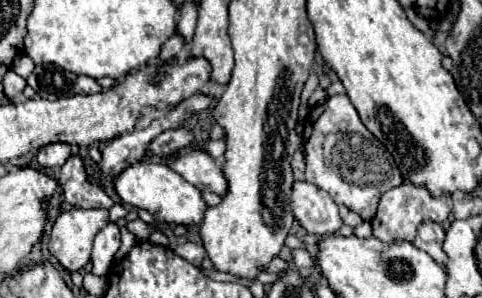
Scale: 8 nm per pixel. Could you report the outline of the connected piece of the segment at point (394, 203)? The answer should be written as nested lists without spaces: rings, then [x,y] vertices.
[[[401,184],[389,192],[385,192],[379,200],[379,206],[377,206],[377,214],[375,218],[371,220],[371,226],[373,226],[373,236],[391,244],[391,242],[401,242],[401,240],[413,240],[415,238],[415,232],[417,232],[417,226],[423,222],[423,220],[435,220],[435,222],[443,222],[447,220],[447,216],[451,214],[451,208],[453,208],[453,202],[451,202],[451,194],[447,196],[431,196],[427,192],[427,188],[423,186],[417,186],[417,184]]]

